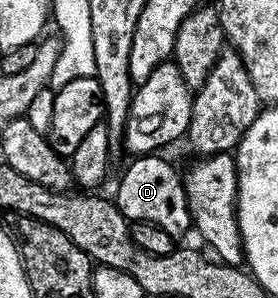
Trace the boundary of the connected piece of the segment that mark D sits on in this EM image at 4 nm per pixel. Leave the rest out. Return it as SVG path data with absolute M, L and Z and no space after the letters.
M158 153L140 155L131 158L122 180L118 183L116 202L124 217L135 223L151 223L160 225L164 233L168 233L175 241L191 230L190 210L186 200L186 185L183 176L163 156Z

